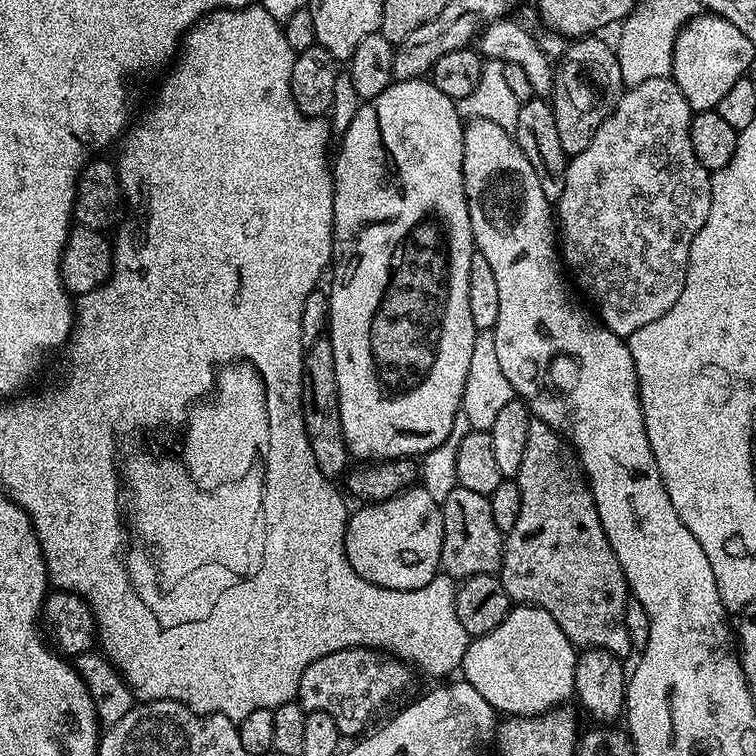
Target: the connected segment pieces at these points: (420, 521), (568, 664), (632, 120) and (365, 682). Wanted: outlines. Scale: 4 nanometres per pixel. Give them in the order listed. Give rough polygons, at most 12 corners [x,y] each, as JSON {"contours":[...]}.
{"contours":[[[417,486],[351,513],[354,574],[418,590],[441,571],[441,501]],[[516,606],[469,643],[462,676],[497,713],[573,699],[577,655]],[[671,78],[568,161],[562,260],[625,338],[678,302],[712,178]],[[374,648],[302,670],[296,700],[356,738],[407,690],[409,665]]]}

